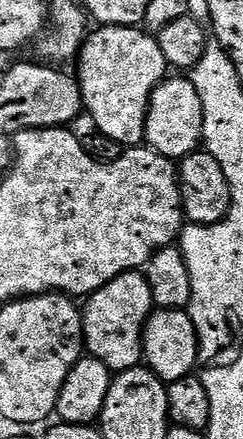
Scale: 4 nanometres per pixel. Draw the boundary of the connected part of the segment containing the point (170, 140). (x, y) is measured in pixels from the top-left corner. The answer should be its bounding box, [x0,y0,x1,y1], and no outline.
[144,75,203,162]

